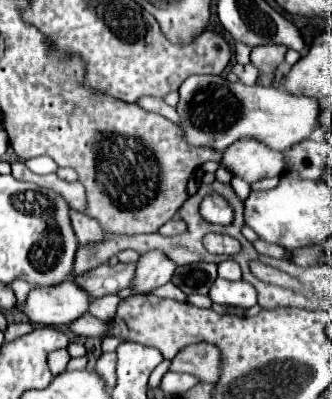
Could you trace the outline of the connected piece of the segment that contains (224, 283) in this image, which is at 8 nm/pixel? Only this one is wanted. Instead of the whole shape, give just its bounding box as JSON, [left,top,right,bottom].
[210,278,256,308]

